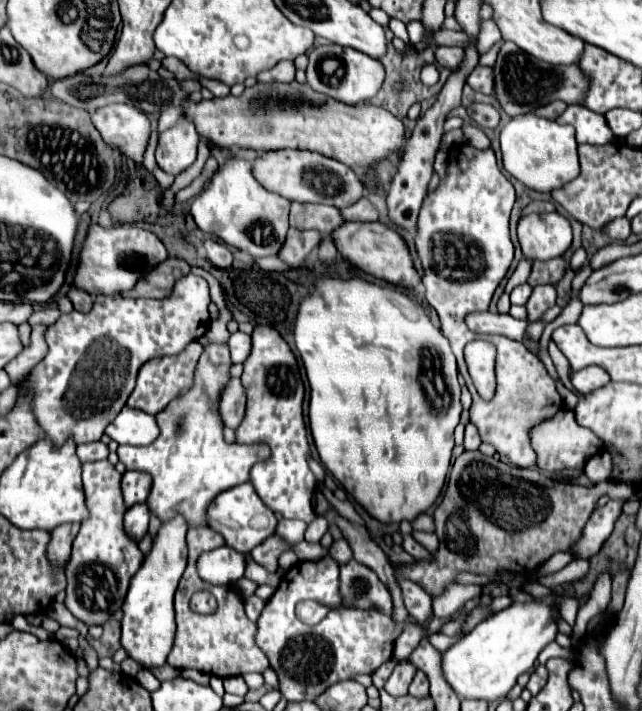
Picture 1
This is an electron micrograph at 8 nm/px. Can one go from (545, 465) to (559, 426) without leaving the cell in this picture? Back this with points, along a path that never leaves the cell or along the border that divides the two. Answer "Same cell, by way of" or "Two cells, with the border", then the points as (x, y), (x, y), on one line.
Same cell, by way of (547, 445)

